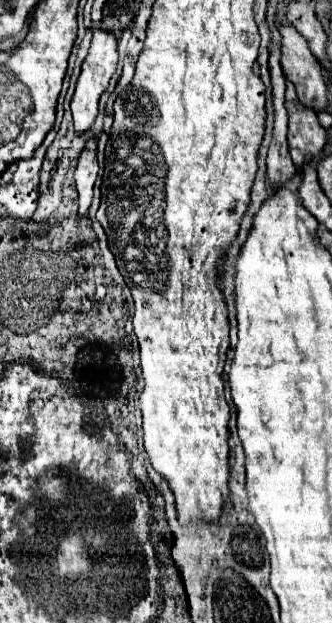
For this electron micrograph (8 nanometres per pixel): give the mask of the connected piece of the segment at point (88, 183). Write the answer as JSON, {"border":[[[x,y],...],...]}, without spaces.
{"border":[[[90,138],[78,158],[78,168],[74,174],[76,188],[80,194],[80,214],[86,214],[92,202],[92,188],[98,176],[98,162],[96,162],[96,138]]]}

